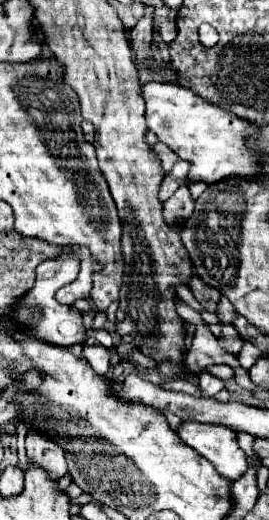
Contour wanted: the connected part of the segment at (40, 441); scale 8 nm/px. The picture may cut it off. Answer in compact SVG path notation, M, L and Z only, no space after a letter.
M30 432L26 436L26 456L32 466L46 470L50 480L58 482L68 474L64 450L56 444L56 440L52 440L48 436Z

